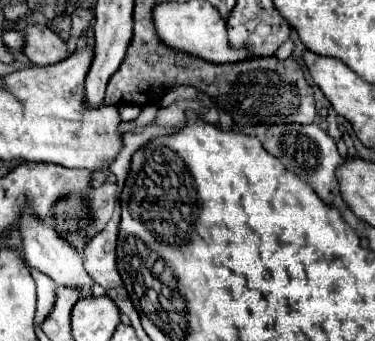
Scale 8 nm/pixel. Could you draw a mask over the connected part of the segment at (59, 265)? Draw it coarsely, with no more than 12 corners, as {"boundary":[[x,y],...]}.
{"boundary":[[21,216],[25,260],[55,284],[91,296],[75,248],[37,216]]}

